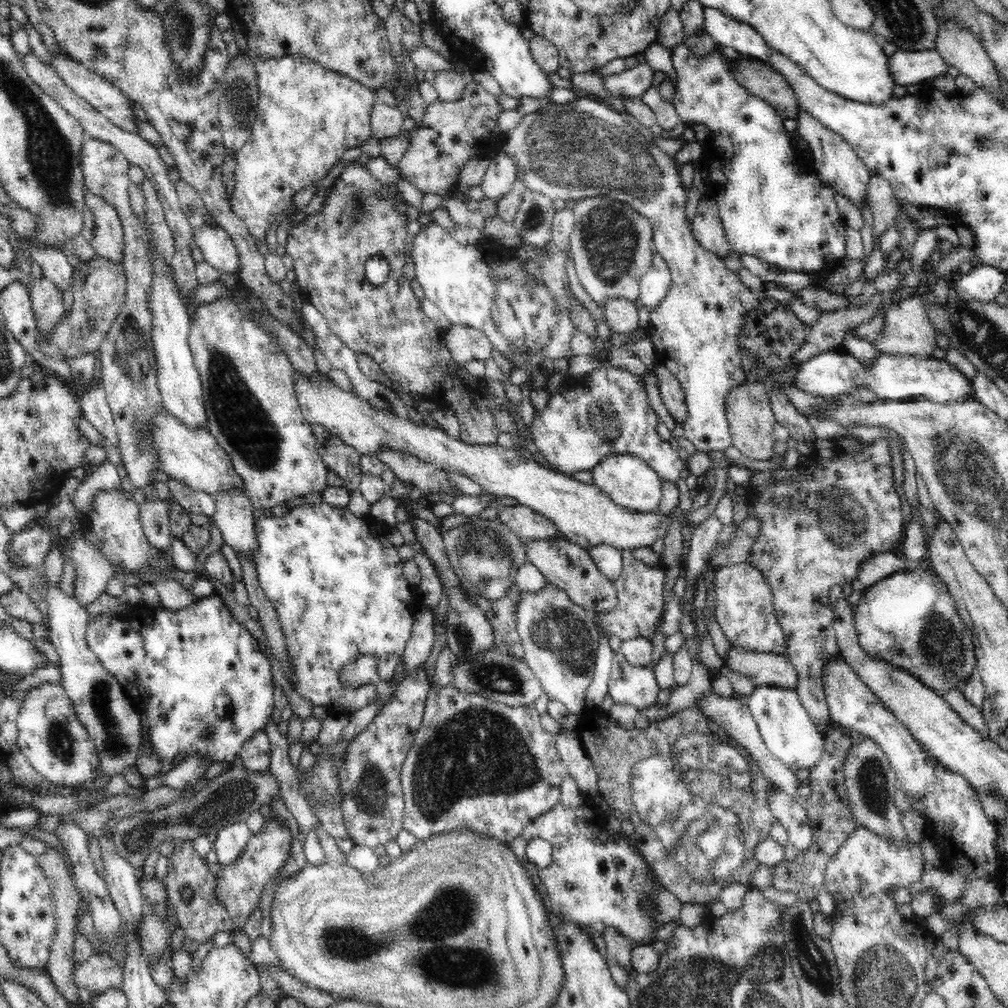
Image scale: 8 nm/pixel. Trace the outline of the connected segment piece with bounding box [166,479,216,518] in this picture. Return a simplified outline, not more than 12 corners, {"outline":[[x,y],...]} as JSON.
{"outline":[[176,479],[167,483],[171,501],[189,514],[212,517],[216,498]]}

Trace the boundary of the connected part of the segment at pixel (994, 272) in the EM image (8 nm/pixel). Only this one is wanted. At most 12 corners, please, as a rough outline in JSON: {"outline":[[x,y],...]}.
{"outline":[[988,266],[958,274],[956,290],[967,298],[995,302],[1004,271]]}

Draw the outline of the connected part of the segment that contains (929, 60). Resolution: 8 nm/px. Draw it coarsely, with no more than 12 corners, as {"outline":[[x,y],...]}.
{"outline":[[898,49],[889,78],[905,87],[946,75],[936,49]]}

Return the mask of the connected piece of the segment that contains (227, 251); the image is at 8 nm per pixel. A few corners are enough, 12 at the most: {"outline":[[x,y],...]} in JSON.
{"outline":[[220,226],[193,231],[194,245],[221,273],[240,270],[238,250]]}

